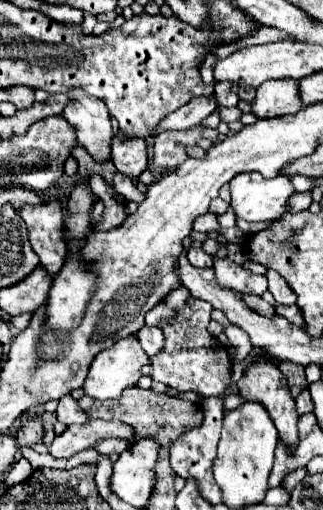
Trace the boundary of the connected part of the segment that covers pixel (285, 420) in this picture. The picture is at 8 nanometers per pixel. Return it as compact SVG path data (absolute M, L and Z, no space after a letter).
M260 359L256 361L254 365L250 365L244 373L244 377L236 383L238 385L238 391L240 395L246 399L246 401L256 401L260 405L264 405L264 409L268 411L268 415L272 417L276 429L278 429L278 437L280 441L288 447L288 449L294 449L296 443L298 443L298 431L296 431L296 421L298 421L298 413L296 413L296 405L294 405L294 399L288 391L288 385L286 385L286 379L284 375L278 371L278 367L274 363L270 363L268 359Z

